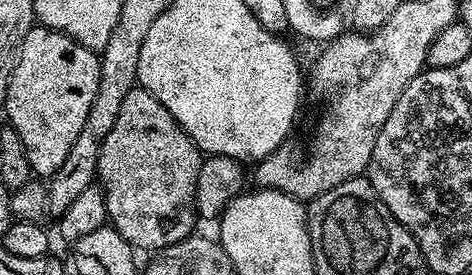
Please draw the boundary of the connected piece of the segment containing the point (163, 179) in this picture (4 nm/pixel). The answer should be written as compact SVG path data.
M137 85L125 96L121 113L117 113L117 121L113 124L113 129L109 129L105 145L101 145L97 183L105 193L110 226L140 252L158 253L164 247L186 239L196 230L195 194L200 162L199 146L185 133L185 129L181 129L173 113L169 113L169 109L165 109L165 105L161 105L153 93Z

